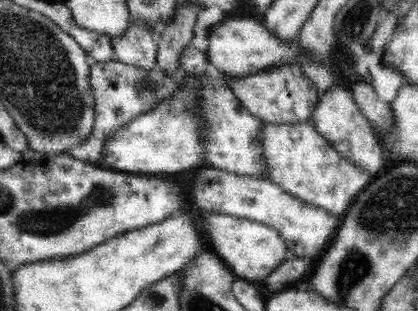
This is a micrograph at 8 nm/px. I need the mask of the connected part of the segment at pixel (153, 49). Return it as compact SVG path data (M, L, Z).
M131 19L125 35L113 37L112 45L114 60L145 70L151 70L157 65L157 37L154 29L146 24Z

